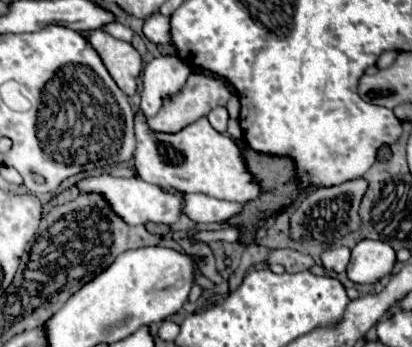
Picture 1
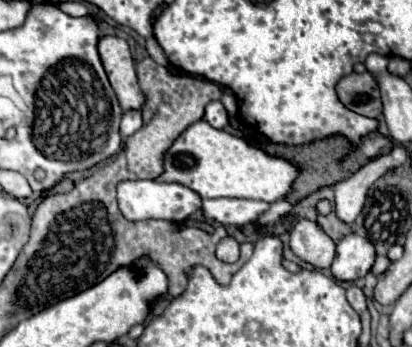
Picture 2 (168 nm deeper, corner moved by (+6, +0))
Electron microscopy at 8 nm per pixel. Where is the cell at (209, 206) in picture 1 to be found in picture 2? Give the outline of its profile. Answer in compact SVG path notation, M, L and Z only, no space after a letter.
M216 198L216 200L204 200L202 202L204 214L224 226L244 226L250 222L256 222L270 204L262 200L238 200L238 198Z

